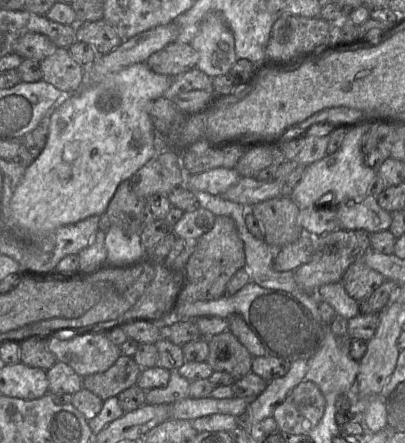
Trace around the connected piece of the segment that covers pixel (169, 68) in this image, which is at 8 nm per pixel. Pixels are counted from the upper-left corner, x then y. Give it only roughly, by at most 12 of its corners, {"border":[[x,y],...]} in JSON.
{"border":[[174,41],[146,64],[174,77],[196,68],[199,54],[190,43]]}

